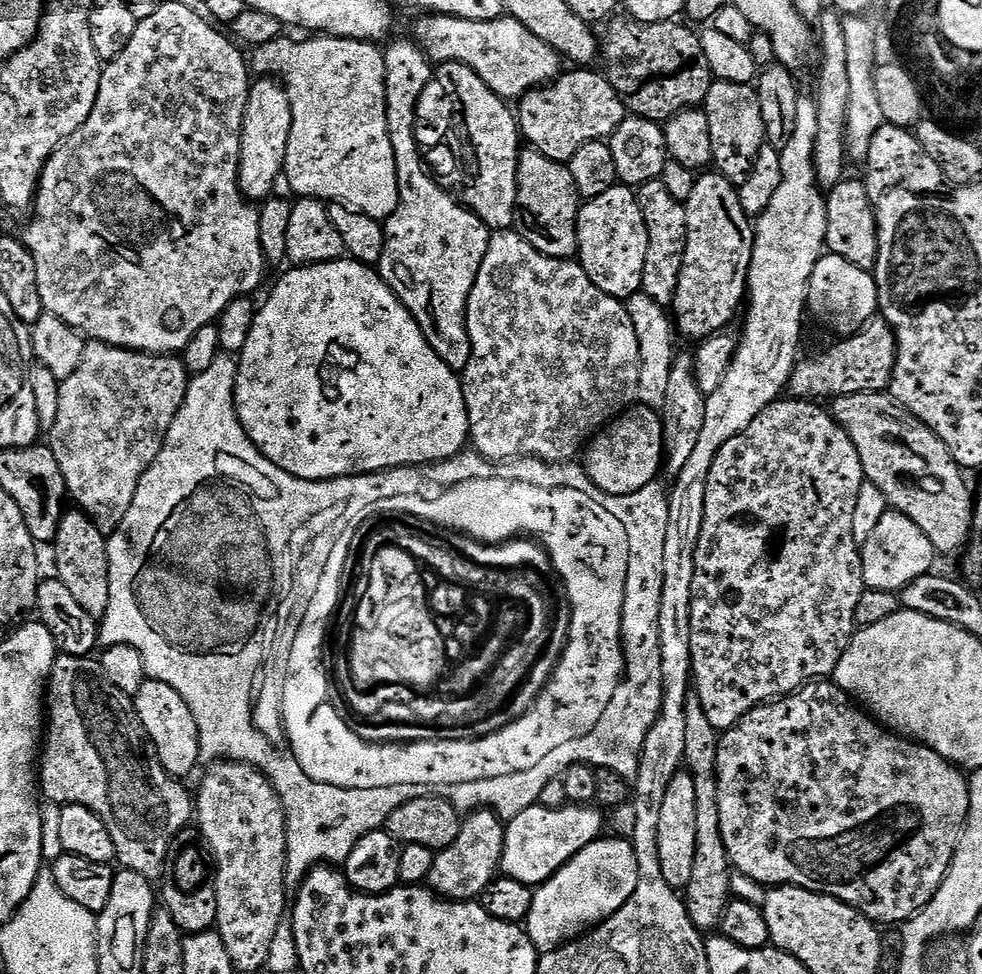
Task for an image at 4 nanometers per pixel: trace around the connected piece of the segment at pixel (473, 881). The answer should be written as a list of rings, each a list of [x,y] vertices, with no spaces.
[[[486,808],[472,812],[463,821],[454,843],[443,852],[435,853],[433,860],[436,861],[428,872],[426,884],[437,896],[445,900],[472,902],[483,897],[487,887],[497,879],[504,853],[504,831],[490,826],[490,820],[492,814]]]

